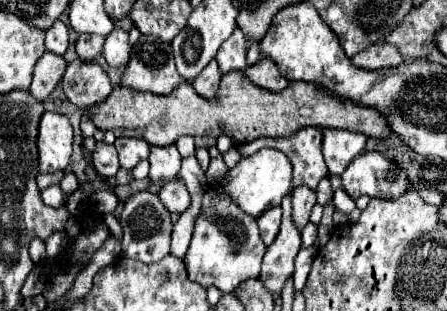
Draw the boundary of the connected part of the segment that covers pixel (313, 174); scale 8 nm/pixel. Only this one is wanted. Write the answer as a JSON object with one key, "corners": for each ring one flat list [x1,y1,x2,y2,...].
{"corners":[[308,126,298,130,290,138,258,138,238,146,242,158,250,156,250,152,258,152,262,148,274,148,288,156,292,162,292,188,308,186,316,190,318,182,328,176,326,162,322,156,322,130]]}

